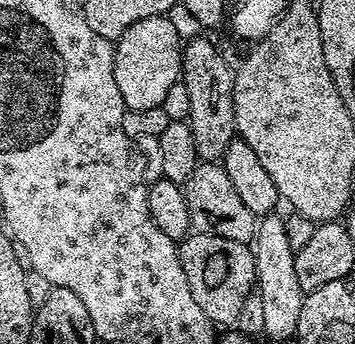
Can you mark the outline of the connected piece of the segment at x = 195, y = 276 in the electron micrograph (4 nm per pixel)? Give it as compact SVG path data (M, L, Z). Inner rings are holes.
M193 231L180 242L177 254L183 275L187 275L187 287L191 287L191 296L195 303L199 303L203 315L207 315L214 326L232 326L243 311L247 299L254 296L258 284L254 250L235 239L212 237Z

